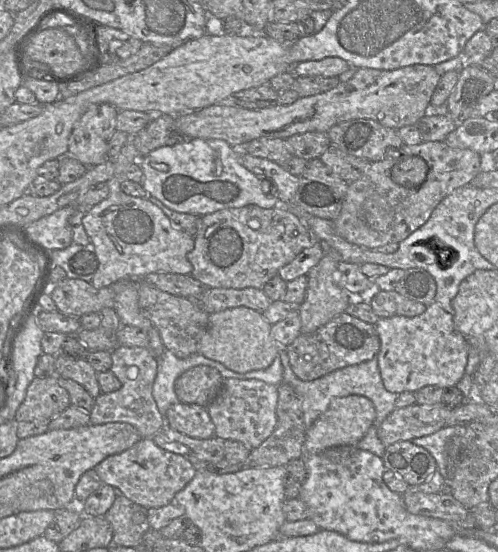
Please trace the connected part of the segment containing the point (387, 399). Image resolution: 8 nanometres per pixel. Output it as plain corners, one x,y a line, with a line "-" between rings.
280,349
279,355
283,366
283,382
291,385
302,400
305,434
306,430
314,423
314,421
327,410
330,402
333,399
338,397
346,397
349,395
364,396
368,398
374,405
375,419
365,436
359,442
357,442
355,446
358,449
369,451
380,458
384,455
386,448
378,438
377,430
384,419
395,409
398,394
389,392
384,387
378,367
377,356
360,364
335,370
315,380
303,381
299,379
291,369
286,350

